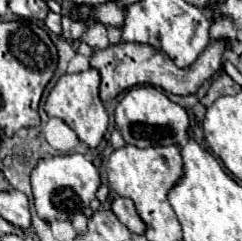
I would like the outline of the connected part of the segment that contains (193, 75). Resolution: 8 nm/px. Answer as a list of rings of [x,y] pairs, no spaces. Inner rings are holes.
[[[216,39],[212,41],[206,51],[190,65],[190,67],[176,67],[172,63],[172,59],[168,59],[168,55],[164,55],[158,49],[152,49],[148,45],[134,45],[134,43],[124,43],[124,45],[110,45],[102,51],[94,51],[94,55],[90,57],[90,65],[94,69],[100,71],[102,83],[100,83],[100,99],[102,101],[110,101],[114,99],[118,93],[134,87],[134,85],[154,85],[160,87],[168,93],[174,95],[190,95],[196,93],[200,89],[202,83],[206,83],[208,79],[212,79],[224,65],[224,53],[226,53],[226,39]]]

